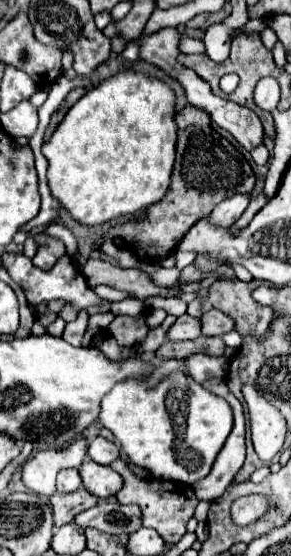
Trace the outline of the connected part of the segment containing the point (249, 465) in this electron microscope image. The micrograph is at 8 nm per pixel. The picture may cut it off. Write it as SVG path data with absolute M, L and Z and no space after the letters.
M250 439L246 441L246 447L248 447L248 451L246 451L246 461L244 461L242 469L238 471L238 475L234 477L234 481L236 481L236 483L246 481L246 479L248 479L248 475L250 475L252 471L256 471L256 469L260 469L260 467L264 467L264 465L266 465L266 463L256 455L256 451L254 451L254 447L252 447L252 441L250 441Z

